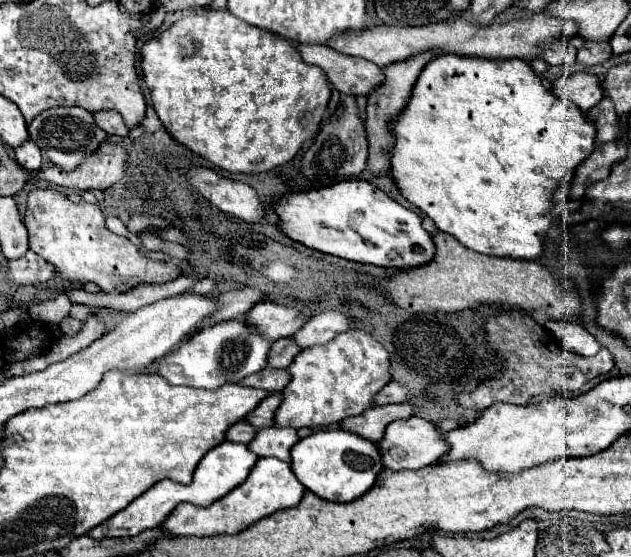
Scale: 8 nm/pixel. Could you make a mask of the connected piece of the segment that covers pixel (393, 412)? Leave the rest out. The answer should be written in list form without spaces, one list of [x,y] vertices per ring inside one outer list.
[[[400,403],[400,405],[384,405],[384,407],[370,407],[362,415],[344,419],[340,425],[342,429],[356,433],[360,437],[366,437],[374,443],[378,443],[386,431],[386,427],[392,421],[398,419],[410,419],[414,415],[414,405],[412,403]]]

